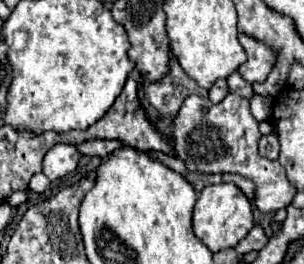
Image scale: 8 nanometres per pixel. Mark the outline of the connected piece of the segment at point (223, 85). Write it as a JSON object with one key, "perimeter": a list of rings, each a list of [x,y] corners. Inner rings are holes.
{"perimeter":[[[217,80],[217,82],[209,88],[209,100],[211,100],[213,104],[219,104],[219,102],[225,98],[227,92],[229,92],[227,82],[225,82],[225,80]]]}

